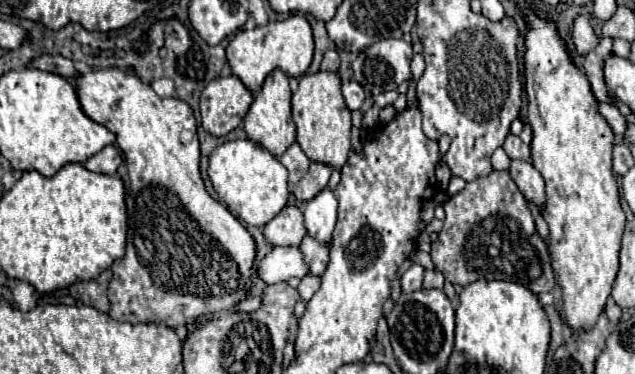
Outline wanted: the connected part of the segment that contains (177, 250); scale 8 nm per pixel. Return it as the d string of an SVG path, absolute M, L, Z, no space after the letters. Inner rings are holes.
M95 68L95 70L89 70L85 74L79 74L75 78L75 90L77 90L77 98L79 98L79 104L83 108L83 112L103 124L105 128L109 128L111 132L115 132L116 140L115 147L119 148L119 152L125 156L125 162L120 165L117 173L123 180L128 180L129 170L129 192L127 193L127 216L129 216L129 230L127 230L127 250L125 250L125 258L121 258L119 262L115 262L111 266L113 270L113 282L109 286L109 302L111 302L111 312L109 316L119 320L119 322L131 322L131 324L139 324L139 322L145 322L145 324L151 324L151 322L161 322L161 324L167 324L167 326L189 326L193 324L199 316L209 316L209 314L215 314L223 308L231 308L233 304L237 304L241 298L247 296L247 290L249 290L249 272L251 272L251 264L253 264L253 258L255 258L255 242L251 238L251 234L245 230L245 226L225 208L221 206L219 202L215 202L207 190L205 190L205 184L201 180L201 174L199 174L199 140L197 140L197 122L195 122L195 116L193 116L193 110L189 108L189 104L185 104L183 100L179 98L159 98L153 88L143 82L137 74L133 72L125 72L125 70L119 70L119 68Z

